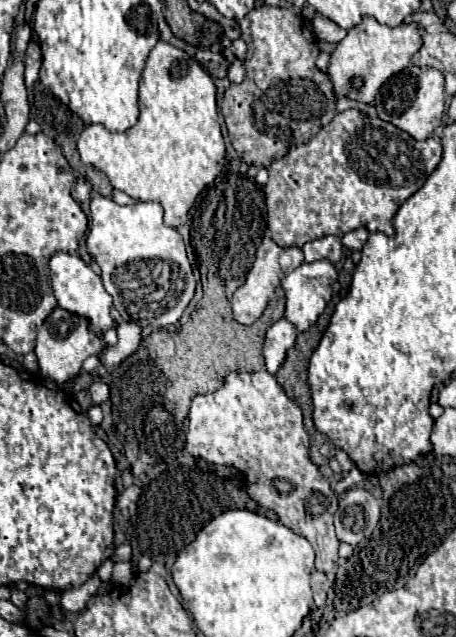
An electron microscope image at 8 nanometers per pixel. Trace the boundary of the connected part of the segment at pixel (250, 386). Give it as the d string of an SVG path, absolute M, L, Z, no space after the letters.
M268 371L256 373L230 373L224 379L224 385L206 395L196 395L188 413L188 431L186 431L186 451L192 457L202 457L216 465L232 465L240 469L248 479L248 495L262 507L272 509L280 523L292 529L294 533L306 537L316 549L316 569L330 573L336 569L338 561L338 539L334 533L332 517L338 509L338 495L330 489L330 483L322 477L318 467L308 457L308 433L302 425L300 407L286 397L282 387L276 383L276 377Z

